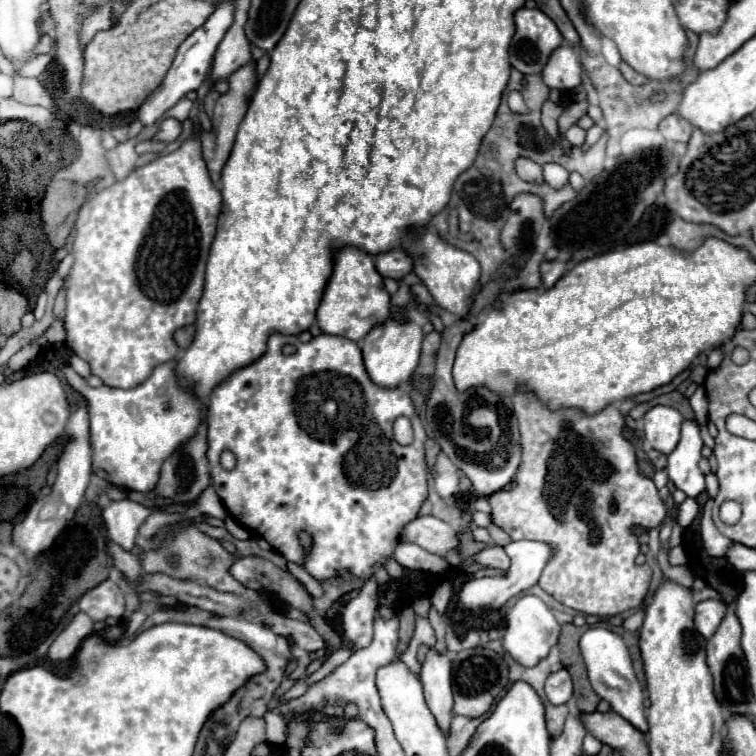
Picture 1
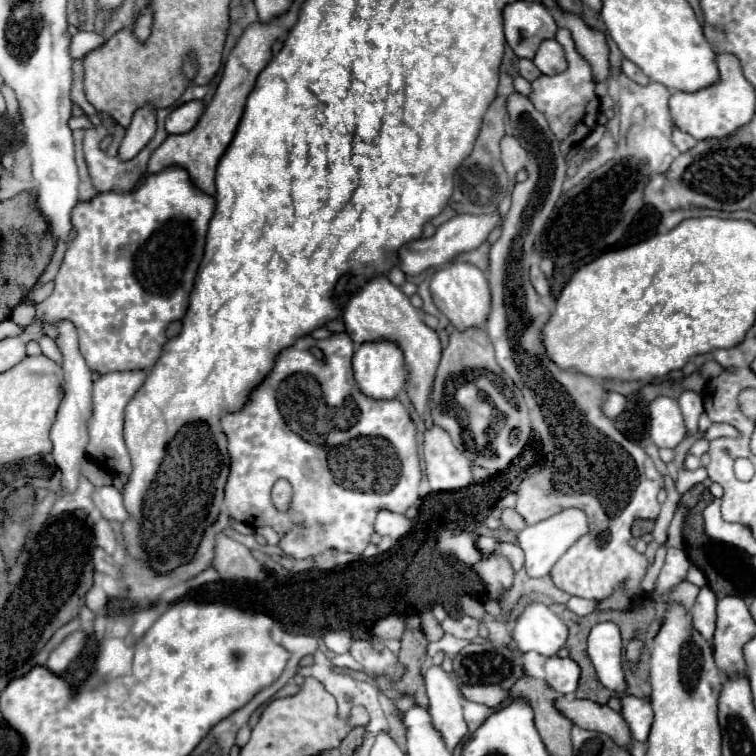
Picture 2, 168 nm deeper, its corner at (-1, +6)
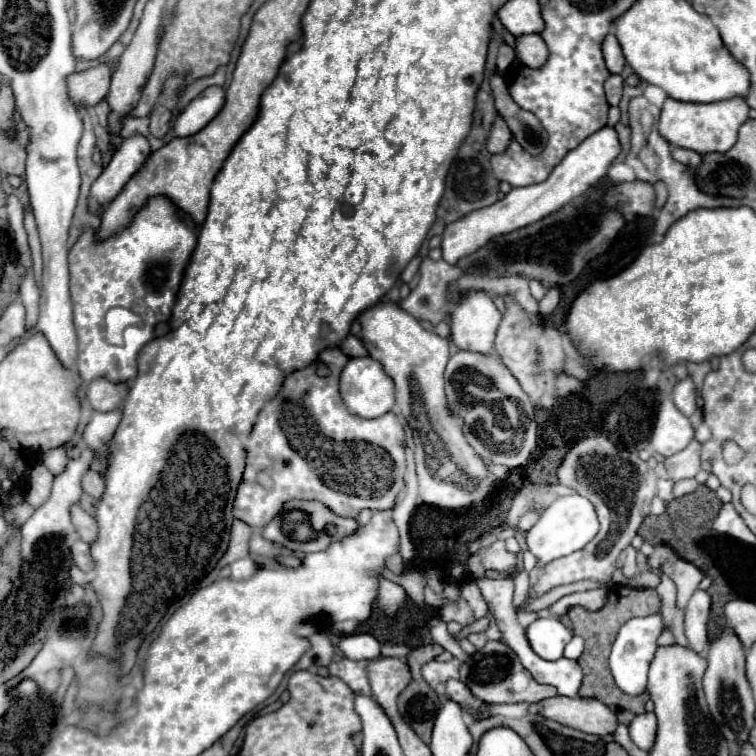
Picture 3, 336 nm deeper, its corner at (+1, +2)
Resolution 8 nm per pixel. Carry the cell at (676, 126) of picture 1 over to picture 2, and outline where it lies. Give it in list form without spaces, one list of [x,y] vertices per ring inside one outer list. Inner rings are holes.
[[[674,127],[674,143],[676,143],[676,147],[680,151],[688,151],[688,149],[692,149],[696,145],[696,139],[690,137],[688,133],[682,133],[678,127]]]

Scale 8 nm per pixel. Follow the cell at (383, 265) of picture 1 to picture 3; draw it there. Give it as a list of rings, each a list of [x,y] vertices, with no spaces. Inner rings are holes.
[[[602,127],[600,131],[592,133],[588,139],[584,139],[576,149],[572,149],[550,173],[550,177],[538,185],[528,185],[528,187],[518,187],[512,189],[504,199],[496,201],[490,207],[472,211],[470,215],[450,223],[442,235],[442,251],[444,251],[444,261],[446,263],[456,263],[460,257],[474,253],[482,245],[486,245],[492,237],[504,235],[510,231],[516,231],[524,225],[536,223],[544,219],[548,213],[554,213],[562,205],[574,201],[580,197],[584,191],[588,191],[592,185],[596,185],[602,177],[606,177],[608,167],[612,161],[618,157],[622,151],[618,133],[614,127]]]

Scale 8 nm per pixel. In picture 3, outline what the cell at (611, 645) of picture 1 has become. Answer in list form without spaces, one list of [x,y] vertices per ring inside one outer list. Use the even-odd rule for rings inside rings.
[[[642,713],[642,715],[636,715],[634,721],[630,723],[630,737],[640,749],[650,751],[654,745],[654,739],[656,739],[656,729],[658,729],[656,715]]]

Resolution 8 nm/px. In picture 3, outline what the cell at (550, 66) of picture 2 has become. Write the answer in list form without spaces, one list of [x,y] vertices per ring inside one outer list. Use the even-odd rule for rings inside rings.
[[[536,33],[516,37],[516,55],[518,59],[528,67],[542,67],[548,59],[548,47],[544,45],[544,39]]]

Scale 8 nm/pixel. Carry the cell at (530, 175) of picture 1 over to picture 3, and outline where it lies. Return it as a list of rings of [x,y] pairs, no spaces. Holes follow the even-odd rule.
[[[498,115],[494,125],[492,125],[492,129],[490,129],[490,135],[486,139],[486,149],[490,153],[502,153],[508,147],[508,143],[510,143],[510,135],[512,133],[510,133],[506,121]]]

